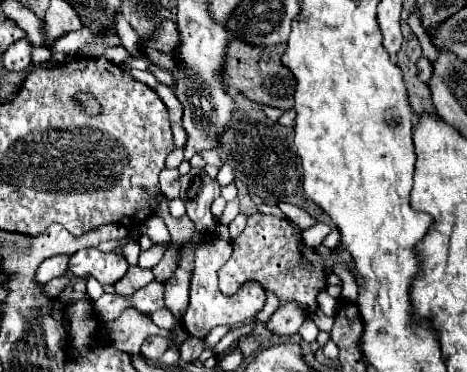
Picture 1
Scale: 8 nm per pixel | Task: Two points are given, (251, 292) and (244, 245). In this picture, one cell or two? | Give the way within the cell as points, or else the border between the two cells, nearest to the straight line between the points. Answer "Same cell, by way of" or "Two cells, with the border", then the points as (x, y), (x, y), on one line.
Two cells, with the border (224, 292), (226, 295), (237, 293), (238, 289), (245, 282), (251, 280), (260, 283), (260, 285), (264, 287), (265, 290)

